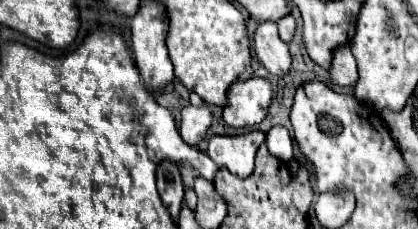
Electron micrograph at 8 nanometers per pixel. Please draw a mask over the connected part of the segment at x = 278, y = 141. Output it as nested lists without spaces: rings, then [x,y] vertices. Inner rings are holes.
[[[272,127],[268,133],[266,133],[266,145],[268,145],[268,151],[282,159],[282,161],[290,161],[294,157],[294,151],[292,151],[292,137],[288,133],[286,127]]]

